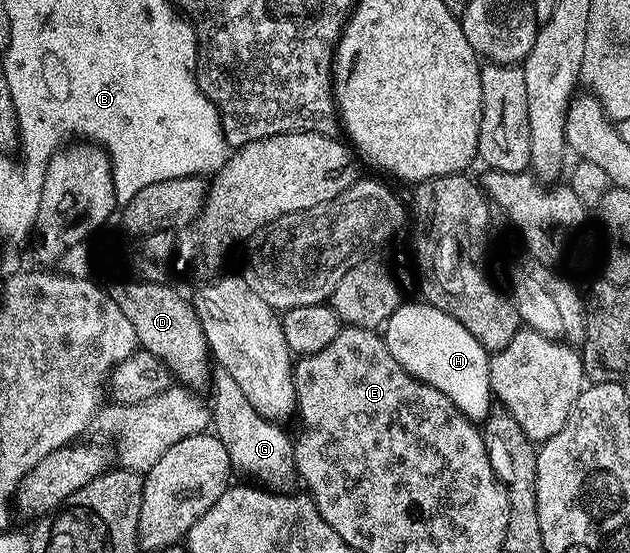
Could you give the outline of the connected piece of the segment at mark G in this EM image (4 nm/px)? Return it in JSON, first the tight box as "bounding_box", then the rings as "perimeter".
{"bounding_box":[211,366,294,486],"perimeter":[[[217,366],[212,369],[212,388],[211,428],[230,455],[232,467],[238,473],[246,472],[257,479],[254,481],[264,482],[269,486],[281,486],[277,484],[285,484],[289,479],[294,479],[293,440],[290,433],[288,436],[281,429],[284,427],[280,423],[263,418],[263,414],[259,414],[259,410],[255,410],[255,406],[247,402],[243,389],[235,383],[235,378],[231,378],[231,374],[227,374],[225,368]]]}

